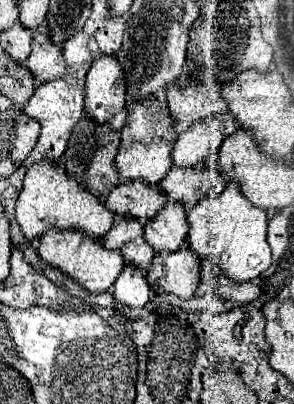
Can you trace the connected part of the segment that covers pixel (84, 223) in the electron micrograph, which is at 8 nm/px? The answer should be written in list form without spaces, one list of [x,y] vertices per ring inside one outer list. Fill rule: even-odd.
[[[39,160],[27,168],[23,190],[17,198],[17,222],[25,234],[25,242],[45,234],[49,228],[83,228],[93,238],[103,238],[113,226],[113,212],[105,206],[105,198],[95,196],[83,182],[69,178],[63,168],[53,160]]]

